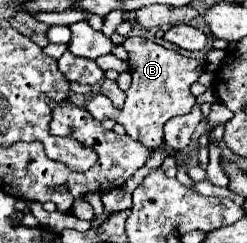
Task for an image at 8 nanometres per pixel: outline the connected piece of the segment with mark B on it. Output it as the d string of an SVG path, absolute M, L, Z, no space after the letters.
M128 36L122 46L128 52L128 64L132 66L132 86L126 92L124 108L114 110L112 102L104 94L98 92L98 94L94 94L94 98L90 98L86 102L86 110L96 120L116 116L118 118L116 122L120 122L126 128L126 134L130 138L134 138L152 150L154 146L160 146L160 142L164 140L164 130L162 130L164 124L178 114L188 114L192 110L192 106L196 104L196 96L190 92L190 86L206 70L206 60L186 58L174 50L168 50L168 48L164 48L152 40L140 38L140 36Z

